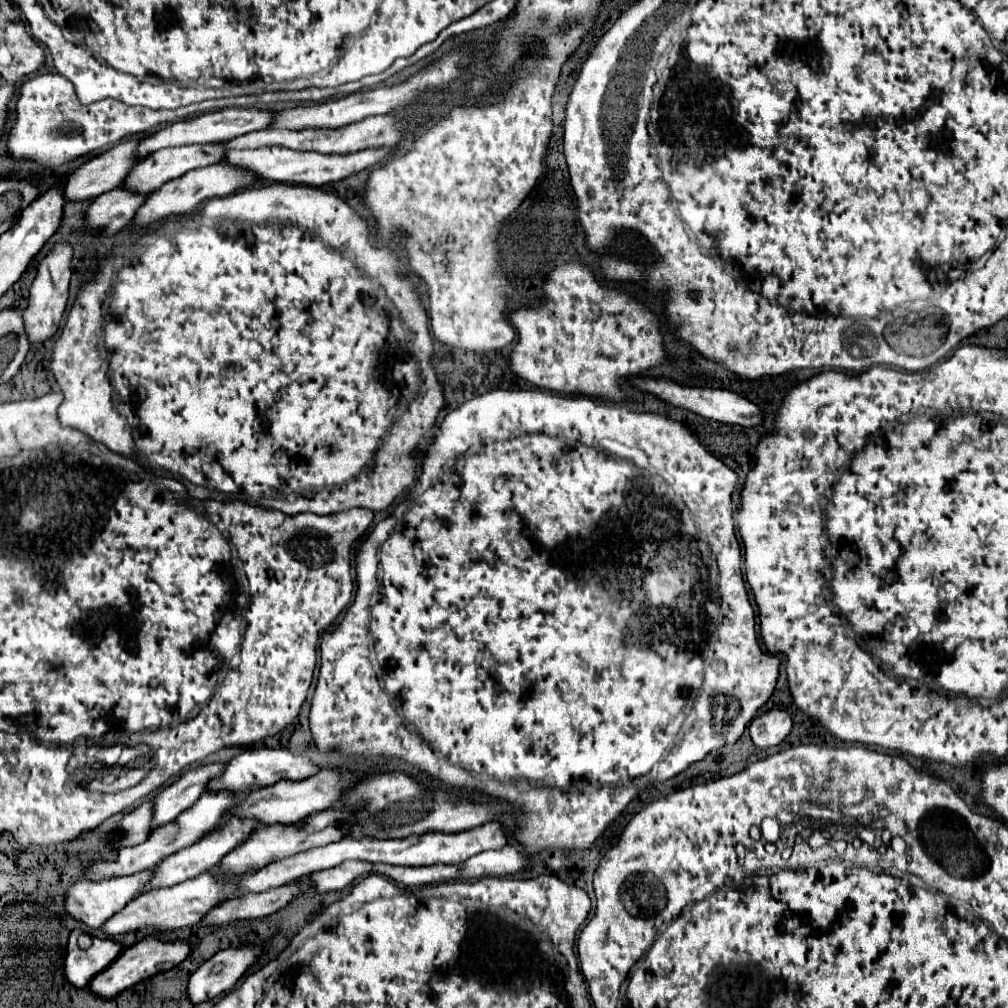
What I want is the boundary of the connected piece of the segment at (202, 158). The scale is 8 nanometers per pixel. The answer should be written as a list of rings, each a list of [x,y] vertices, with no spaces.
[[[213,142],[213,144],[189,144],[189,146],[175,146],[175,148],[163,148],[153,152],[149,158],[145,158],[141,164],[137,164],[137,168],[133,168],[133,172],[129,172],[125,186],[133,188],[135,192],[153,192],[157,188],[161,188],[161,184],[183,176],[189,170],[195,168],[203,168],[209,164],[217,164],[221,162],[221,156],[225,156],[227,148],[221,148],[221,142]]]

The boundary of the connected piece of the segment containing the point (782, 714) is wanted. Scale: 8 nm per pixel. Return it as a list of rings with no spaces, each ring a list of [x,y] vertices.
[[[767,710],[751,722],[749,732],[755,746],[769,748],[781,744],[785,736],[791,732],[791,726],[793,720],[787,710]]]

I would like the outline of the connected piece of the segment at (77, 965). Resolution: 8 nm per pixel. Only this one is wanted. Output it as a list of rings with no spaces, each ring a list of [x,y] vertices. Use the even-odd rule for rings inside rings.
[[[75,928],[69,936],[67,944],[67,958],[65,958],[65,978],[77,986],[83,988],[89,984],[91,978],[95,978],[101,970],[109,968],[113,960],[123,952],[123,944],[115,942],[111,938],[93,938],[89,948],[79,948],[77,938],[83,934],[81,928]]]

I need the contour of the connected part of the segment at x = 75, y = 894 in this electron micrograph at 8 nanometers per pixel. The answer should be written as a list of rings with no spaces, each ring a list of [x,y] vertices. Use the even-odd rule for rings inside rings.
[[[145,870],[133,876],[113,876],[113,878],[99,880],[99,882],[79,880],[67,892],[67,912],[73,918],[85,922],[89,928],[99,928],[105,924],[105,920],[109,920],[109,916],[115,916],[117,912],[121,912],[121,908],[125,908],[129,900],[137,898],[145,890],[145,884],[149,884],[149,880],[153,878],[153,872],[155,870]]]

